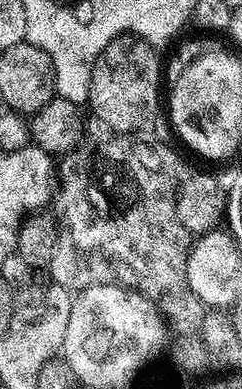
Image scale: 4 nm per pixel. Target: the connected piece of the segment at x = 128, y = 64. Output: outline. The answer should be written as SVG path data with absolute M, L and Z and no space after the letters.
M123 33L115 37L98 55L90 75L90 95L87 108L92 108L92 117L111 127L116 133L135 134L135 129L140 129L156 113L156 108L161 108L162 93L160 97L160 57L157 50L148 41L142 41L135 33Z

